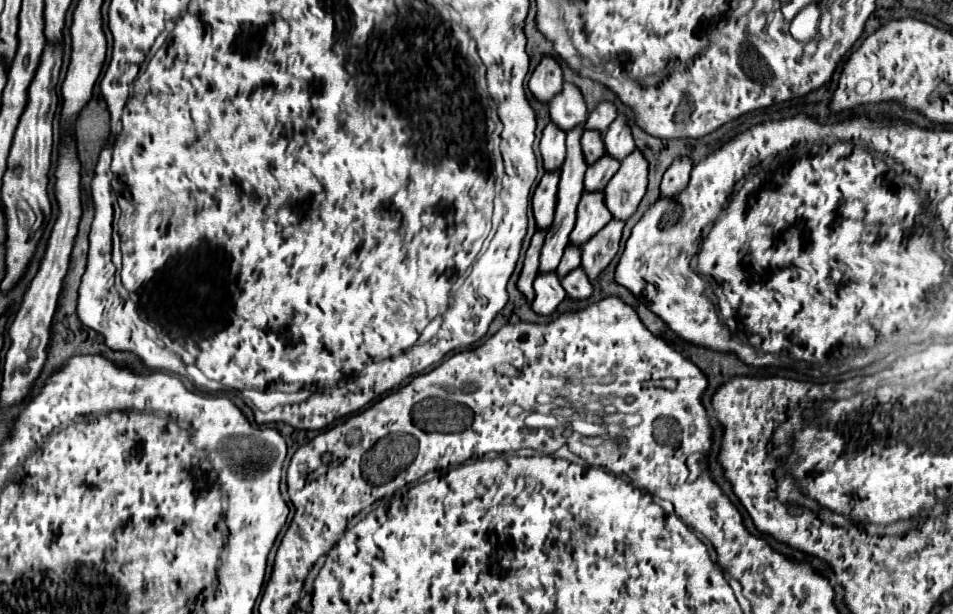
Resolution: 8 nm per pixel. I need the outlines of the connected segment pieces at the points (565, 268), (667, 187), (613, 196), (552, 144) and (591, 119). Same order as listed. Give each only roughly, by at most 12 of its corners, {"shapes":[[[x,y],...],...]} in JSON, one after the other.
{"shapes":[[[580,248],[564,250],[556,274],[562,278],[580,264]],[[674,160],[664,172],[662,194],[676,196],[688,184],[692,160]],[[634,150],[604,188],[612,216],[628,220],[646,192],[648,160]],[[548,122],[542,130],[540,154],[546,170],[566,158],[566,134]],[[600,102],[586,120],[586,128],[606,132],[616,118],[612,102]]]}

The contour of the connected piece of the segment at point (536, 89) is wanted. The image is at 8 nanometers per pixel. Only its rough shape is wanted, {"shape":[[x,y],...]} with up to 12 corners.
{"shape":[[544,54],[528,80],[538,100],[550,102],[562,88],[562,68]]}

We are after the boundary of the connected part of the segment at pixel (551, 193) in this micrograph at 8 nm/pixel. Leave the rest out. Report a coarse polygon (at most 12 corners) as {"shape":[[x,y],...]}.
{"shape":[[560,170],[538,182],[532,208],[538,228],[554,218]]}

